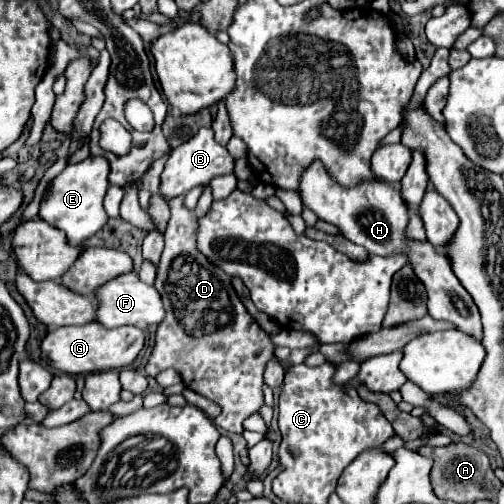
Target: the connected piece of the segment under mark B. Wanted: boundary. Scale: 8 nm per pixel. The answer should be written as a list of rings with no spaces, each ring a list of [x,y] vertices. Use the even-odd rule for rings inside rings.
[[[203,127],[193,139],[189,139],[187,143],[183,143],[171,151],[171,155],[165,163],[165,171],[161,173],[159,193],[165,201],[175,199],[179,195],[187,195],[191,189],[207,185],[213,177],[235,173],[233,163],[235,163],[235,159],[229,155],[229,151],[225,147],[219,147],[219,143],[215,143],[213,129]]]

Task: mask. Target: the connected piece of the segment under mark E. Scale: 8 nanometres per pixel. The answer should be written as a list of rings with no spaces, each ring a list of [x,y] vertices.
[[[87,157],[81,163],[67,165],[53,181],[51,191],[45,193],[45,199],[39,209],[39,217],[47,221],[51,227],[61,229],[67,235],[67,243],[75,247],[83,247],[89,237],[93,237],[105,223],[107,213],[103,209],[103,197],[107,193],[107,173],[109,163],[103,157]]]

